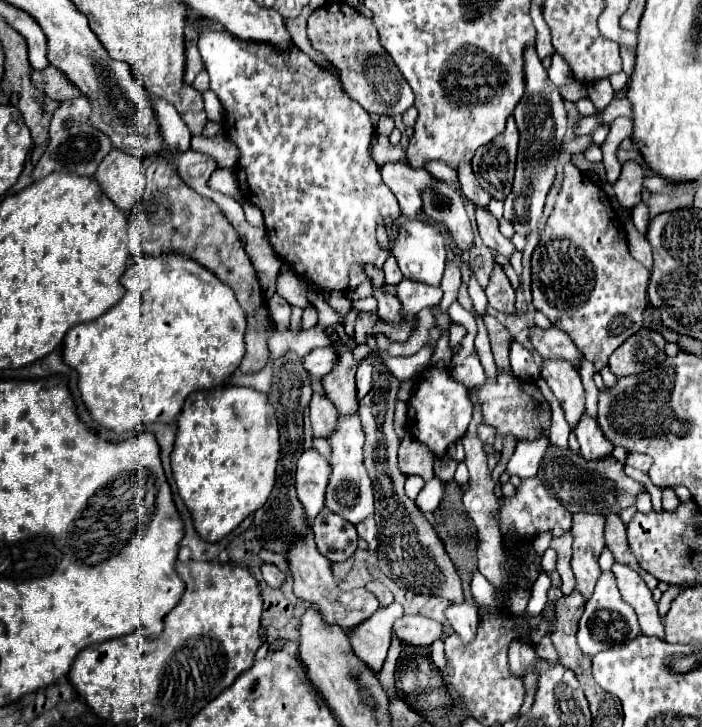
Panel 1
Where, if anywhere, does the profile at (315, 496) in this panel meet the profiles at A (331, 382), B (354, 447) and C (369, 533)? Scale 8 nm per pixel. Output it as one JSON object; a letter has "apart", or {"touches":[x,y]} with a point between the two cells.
{"A":"apart","B":{"touches":[327,482]},"C":"apart"}

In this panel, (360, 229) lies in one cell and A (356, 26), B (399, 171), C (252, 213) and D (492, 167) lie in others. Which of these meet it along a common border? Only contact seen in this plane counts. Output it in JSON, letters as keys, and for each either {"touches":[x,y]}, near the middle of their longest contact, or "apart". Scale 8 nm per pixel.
{"A":{"touches":[350,95]},"B":{"touches":[389,189]},"C":{"touches":[260,209]},"D":"apart"}

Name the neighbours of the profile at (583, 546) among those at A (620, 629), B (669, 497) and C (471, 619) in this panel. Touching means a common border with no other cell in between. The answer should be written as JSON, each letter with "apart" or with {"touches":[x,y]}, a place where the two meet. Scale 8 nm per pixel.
{"A":{"touches":[594,585]},"B":"apart","C":"apart"}

